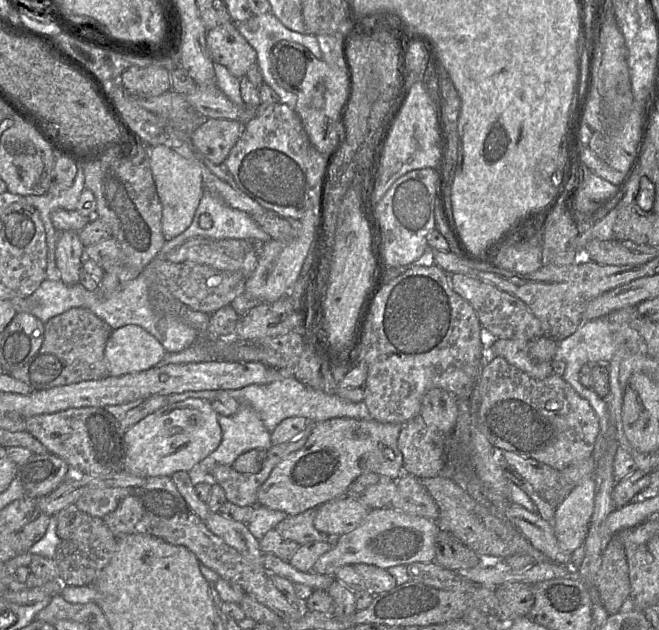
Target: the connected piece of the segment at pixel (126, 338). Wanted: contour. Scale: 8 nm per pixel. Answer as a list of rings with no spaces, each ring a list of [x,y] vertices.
[[[137,325],[112,332],[105,349],[110,376],[122,376],[156,367],[166,354],[162,344]]]

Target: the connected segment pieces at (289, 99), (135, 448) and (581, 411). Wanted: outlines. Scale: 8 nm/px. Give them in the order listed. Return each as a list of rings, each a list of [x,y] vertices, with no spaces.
[[[272,13],[251,15],[248,20],[235,22],[240,34],[249,42],[257,53],[258,64],[263,82],[269,85],[278,95],[279,102],[294,110],[297,96],[283,87],[274,79],[270,69],[270,51],[281,40],[296,42],[306,47],[317,59],[322,59],[322,52],[316,35],[301,34],[285,27]]]
[[[188,398],[167,405],[131,426],[123,435],[126,451],[125,470],[144,478],[189,472],[221,443],[218,413],[205,399]]]
[[[488,355],[466,407],[467,416],[474,412],[479,428],[494,447],[532,458],[558,471],[590,457],[599,433],[599,419],[593,408],[562,376],[535,379],[501,356]]]

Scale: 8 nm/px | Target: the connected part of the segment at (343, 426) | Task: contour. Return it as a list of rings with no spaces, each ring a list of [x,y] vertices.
[[[346,417],[332,418],[314,424],[305,444],[283,458],[260,486],[257,504],[285,512],[288,516],[297,515],[344,496],[351,483],[363,473],[373,472],[396,482],[403,474],[402,454],[397,446],[403,424],[405,423],[383,423],[374,419],[360,420]]]

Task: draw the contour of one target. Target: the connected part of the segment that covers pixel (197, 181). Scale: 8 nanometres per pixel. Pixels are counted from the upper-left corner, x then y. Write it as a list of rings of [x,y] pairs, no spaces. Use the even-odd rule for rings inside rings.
[[[164,145],[149,148],[149,163],[162,205],[162,233],[168,241],[183,233],[193,220],[203,194],[201,170],[195,163]]]

